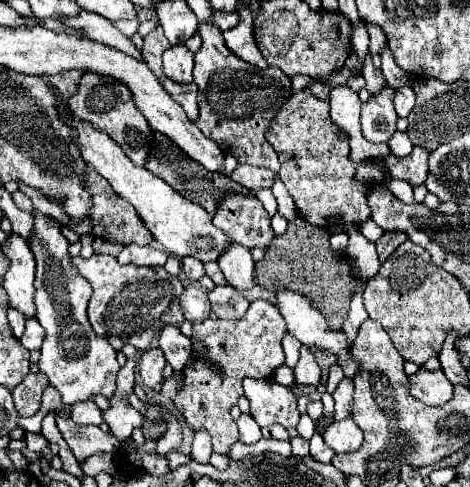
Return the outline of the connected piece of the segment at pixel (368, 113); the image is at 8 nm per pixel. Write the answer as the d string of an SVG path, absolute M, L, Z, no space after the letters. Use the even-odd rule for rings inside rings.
M385 87L379 95L371 95L361 107L361 127L365 139L373 143L385 143L395 133L397 113L393 109L393 89Z

